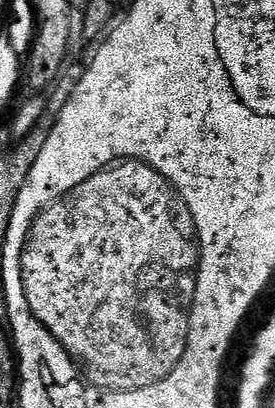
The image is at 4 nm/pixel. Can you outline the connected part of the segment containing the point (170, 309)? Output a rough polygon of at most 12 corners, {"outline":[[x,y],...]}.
{"outline":[[114,156],[24,234],[28,308],[104,391],[168,378],[204,245]]}

